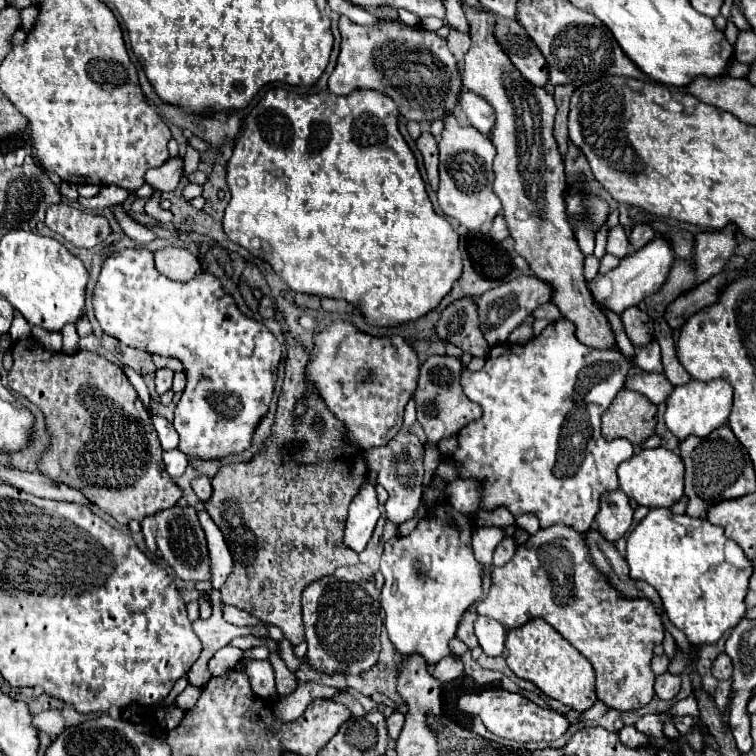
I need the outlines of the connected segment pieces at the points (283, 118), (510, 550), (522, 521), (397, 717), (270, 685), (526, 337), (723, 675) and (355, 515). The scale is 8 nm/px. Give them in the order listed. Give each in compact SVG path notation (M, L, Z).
M282 88L268 90L266 96L260 100L260 104L254 106L252 112L248 114L246 128L234 146L234 156L228 162L226 172L228 172L226 180L232 192L232 200L226 206L226 214L222 222L228 238L240 244L242 248L246 248L252 256L266 260L294 292L316 294L326 298L342 298L354 304L356 308L360 308L364 320L372 326L392 328L392 326L402 326L406 322L416 322L418 318L426 316L430 310L434 310L442 302L442 298L452 290L452 284L462 274L458 232L452 228L452 224L446 218L434 212L424 188L424 180L416 166L416 158L408 148L406 140L402 138L402 134L398 132L398 108L392 100L388 100L388 96L382 96L380 92L356 90L350 96L336 96L330 92L328 96L324 96L322 92L296 94Z
M504 538L496 546L496 550L494 550L494 562L492 562L492 566L504 566L514 556L514 552L516 552L514 538Z
M522 514L516 518L516 524L520 528L524 528L528 534L534 534L540 530L540 524L538 524L538 518L534 514Z
M394 712L388 720L386 720L386 726L388 726L388 734L392 740L398 740L400 736L400 730L404 726L404 714L402 712Z
M240 660L236 670L242 670L250 676L250 684L252 684L252 690L274 702L278 698L276 694L276 686L274 686L274 668L268 660Z
M520 324L512 334L510 334L510 342L514 342L514 344L526 344L526 342L530 342L534 338L534 330L532 330L532 324Z
M720 654L714 662L712 662L712 674L718 680L730 680L732 676L732 660L728 658L728 654Z
M366 482L350 504L350 516L344 532L346 546L352 548L354 552L362 552L368 540L372 538L378 518L380 518L380 510L376 500L376 490L370 482Z

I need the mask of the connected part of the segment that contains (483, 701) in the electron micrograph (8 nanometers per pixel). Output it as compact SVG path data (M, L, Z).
M482 690L474 694L466 694L458 700L458 708L470 716L478 716L484 726L500 738L518 740L518 742L538 742L538 740L558 740L570 726L564 714L558 714L548 708L540 708L534 702L522 698L520 694L512 694L506 690Z

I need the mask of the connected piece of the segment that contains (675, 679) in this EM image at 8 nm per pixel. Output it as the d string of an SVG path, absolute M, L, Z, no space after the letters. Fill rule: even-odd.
M664 672L660 676L656 676L656 696L660 700L672 700L678 692L680 692L680 676Z

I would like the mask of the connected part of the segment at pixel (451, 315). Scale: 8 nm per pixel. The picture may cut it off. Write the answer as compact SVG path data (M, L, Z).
M460 298L442 312L436 334L476 358L486 358L490 350L482 332L478 332L476 304L470 298Z

